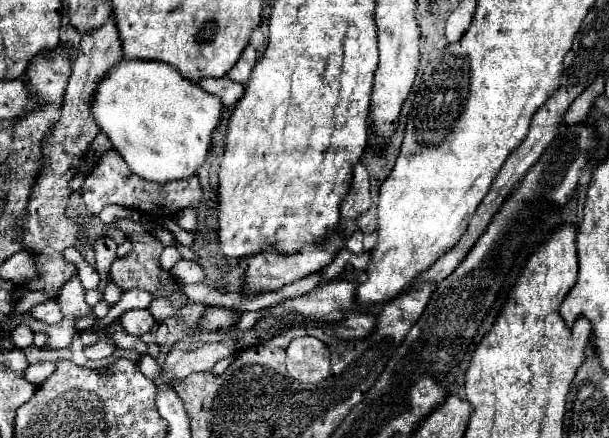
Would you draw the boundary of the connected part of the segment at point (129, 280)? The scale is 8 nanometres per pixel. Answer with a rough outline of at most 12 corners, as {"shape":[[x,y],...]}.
{"shape":[[146,231],[128,235],[130,255],[112,263],[112,283],[154,293],[178,285],[160,269],[164,245]]}

